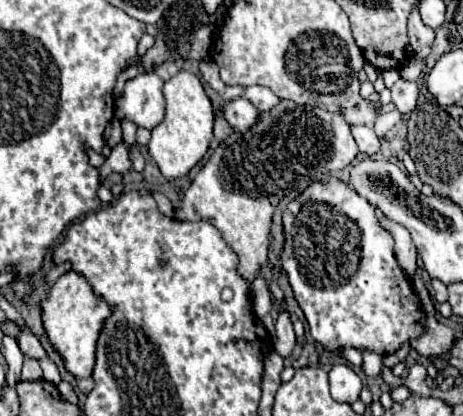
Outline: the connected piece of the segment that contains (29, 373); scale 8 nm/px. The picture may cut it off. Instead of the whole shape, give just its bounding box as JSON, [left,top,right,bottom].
[22,360,42,380]

